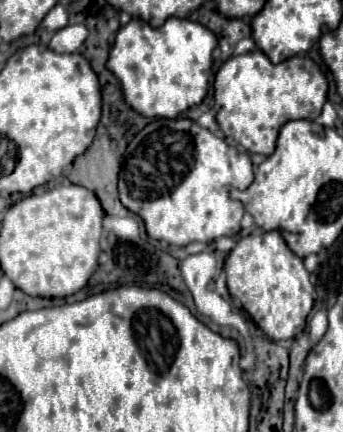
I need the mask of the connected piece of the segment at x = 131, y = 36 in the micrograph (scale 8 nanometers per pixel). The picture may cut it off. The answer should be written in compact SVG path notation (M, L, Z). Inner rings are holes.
M135 17L117 31L107 67L121 81L123 97L137 113L173 119L207 97L215 47L217 37L197 21L169 17L165 25L151 27Z

